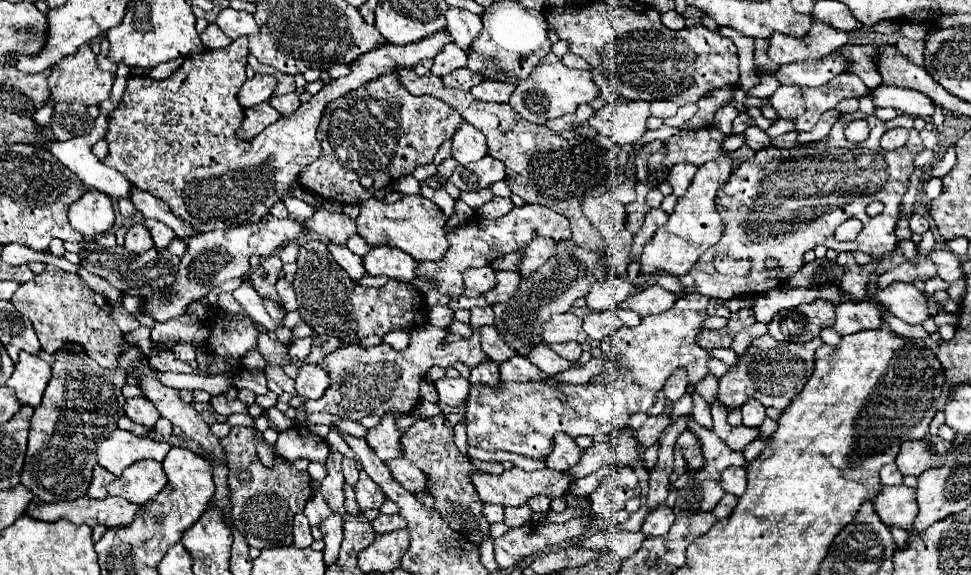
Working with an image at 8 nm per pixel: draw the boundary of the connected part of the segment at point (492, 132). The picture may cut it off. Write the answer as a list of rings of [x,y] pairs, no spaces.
[[[404,68],[400,72],[400,80],[414,96],[430,94],[446,102],[466,122],[470,122],[486,136],[488,154],[506,164],[506,184],[510,186],[512,194],[524,198],[524,202],[528,204],[542,204],[546,208],[554,208],[558,214],[564,214],[570,220],[580,248],[604,252],[604,240],[600,232],[586,220],[580,204],[592,192],[592,186],[600,192],[600,188],[596,186],[618,186],[622,182],[630,146],[618,146],[602,134],[582,140],[566,140],[560,134],[552,132],[548,126],[536,126],[520,118],[510,104],[480,102],[470,92],[446,88],[434,74],[418,76],[412,68]]]

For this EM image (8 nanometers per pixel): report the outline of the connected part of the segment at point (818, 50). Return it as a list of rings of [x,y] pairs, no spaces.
[[[814,22],[806,36],[797,39],[784,34],[776,34],[770,38],[768,56],[774,64],[802,62],[802,60],[818,60],[834,52],[848,42],[848,32],[840,32],[830,24]]]

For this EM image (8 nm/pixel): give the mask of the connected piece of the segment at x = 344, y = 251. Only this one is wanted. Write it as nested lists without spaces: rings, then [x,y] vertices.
[[[328,244],[328,252],[332,254],[332,258],[348,272],[348,276],[352,280],[358,280],[364,276],[364,266],[362,266],[362,258],[356,256],[354,252],[350,252],[346,246],[338,246],[338,244]]]

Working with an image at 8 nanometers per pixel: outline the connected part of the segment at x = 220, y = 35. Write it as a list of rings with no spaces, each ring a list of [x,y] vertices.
[[[208,24],[208,28],[200,36],[200,40],[210,50],[214,50],[214,48],[226,48],[232,42],[220,28],[216,28],[216,24]]]

